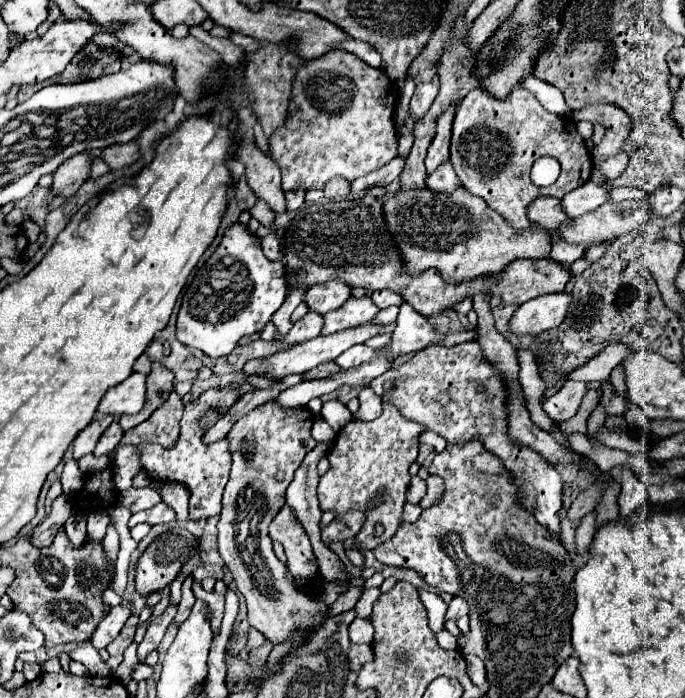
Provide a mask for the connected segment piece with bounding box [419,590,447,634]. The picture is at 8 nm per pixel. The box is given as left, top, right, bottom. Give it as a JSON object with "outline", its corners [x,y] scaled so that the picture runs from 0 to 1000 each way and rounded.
{"outline":[[[612,845],[615,848],[615,860],[618,865],[623,865],[623,877],[626,877],[626,900],[632,903],[632,908],[641,908],[644,903],[650,903],[650,877],[653,877],[653,865],[632,848],[623,845]]]}

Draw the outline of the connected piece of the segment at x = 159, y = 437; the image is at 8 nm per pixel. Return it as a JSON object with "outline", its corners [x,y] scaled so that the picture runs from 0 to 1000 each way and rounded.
{"outline":[[[250,562],[247,570],[220,593],[218,602],[185,616],[177,628],[180,636],[228,635],[238,642],[251,642],[261,628],[261,605],[267,596],[264,570]]]}

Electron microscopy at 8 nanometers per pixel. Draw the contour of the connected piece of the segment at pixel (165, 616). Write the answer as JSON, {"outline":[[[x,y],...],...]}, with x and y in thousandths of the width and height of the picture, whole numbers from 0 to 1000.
{"outline":[[[244,868],[244,874],[218,894],[218,900],[215,900],[215,905],[212,905],[212,914],[206,917],[206,923],[203,923],[203,928],[200,928],[200,943],[203,943],[203,948],[212,948],[212,943],[218,940],[218,934],[232,926],[241,903],[244,903],[244,897],[250,894],[250,888],[253,888],[255,880],[258,880],[258,868]]]}

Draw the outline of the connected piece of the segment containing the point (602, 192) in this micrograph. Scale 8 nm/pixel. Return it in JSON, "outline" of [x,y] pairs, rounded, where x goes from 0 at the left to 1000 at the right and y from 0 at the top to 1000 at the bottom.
{"outline":[[[857,261],[836,275],[828,275],[819,284],[819,295],[831,312],[848,309],[851,304],[863,304],[886,289],[886,266],[874,266],[869,261]]]}

